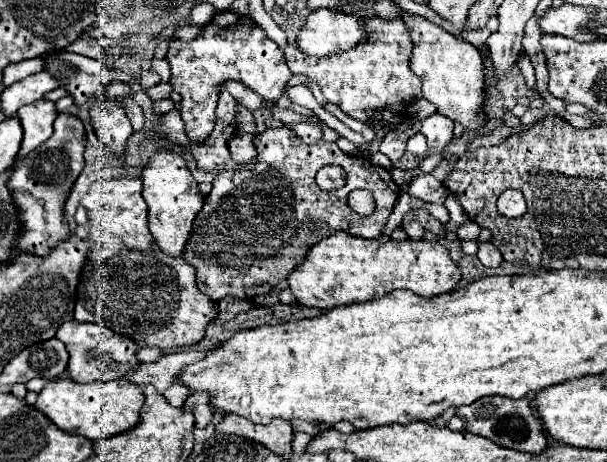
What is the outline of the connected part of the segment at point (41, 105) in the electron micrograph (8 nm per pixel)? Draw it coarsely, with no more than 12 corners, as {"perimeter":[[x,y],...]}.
{"perimeter":[[44,98],[18,108],[24,128],[18,158],[50,138],[56,104]]}

